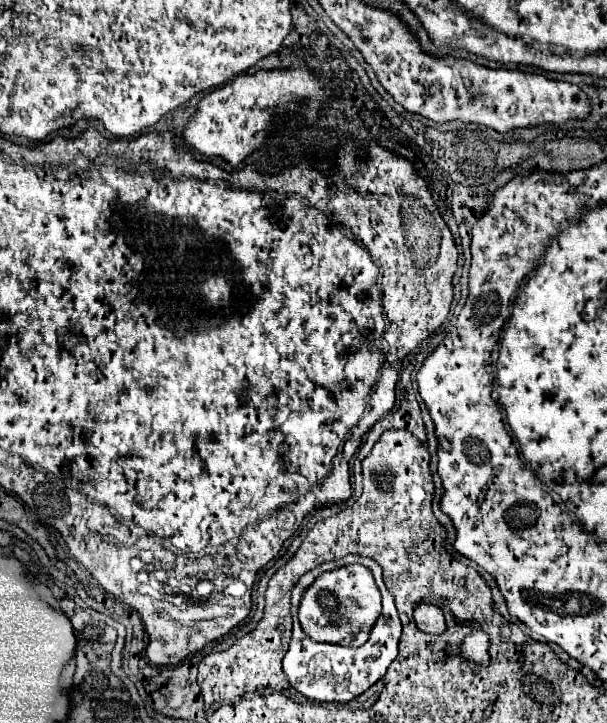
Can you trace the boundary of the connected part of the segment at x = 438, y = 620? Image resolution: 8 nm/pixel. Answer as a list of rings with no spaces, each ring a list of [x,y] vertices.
[[[422,602],[414,610],[414,620],[416,620],[418,630],[428,632],[428,634],[442,634],[446,630],[446,620],[444,620],[442,608],[436,604],[430,604],[430,602]]]

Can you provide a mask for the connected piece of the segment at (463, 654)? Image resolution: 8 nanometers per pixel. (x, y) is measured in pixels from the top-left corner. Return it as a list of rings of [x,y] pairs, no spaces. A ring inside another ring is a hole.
[[[474,632],[470,636],[466,636],[462,642],[460,642],[460,658],[466,658],[470,662],[476,662],[480,666],[488,666],[490,664],[490,654],[488,654],[488,648],[490,648],[490,640],[488,640],[488,634],[484,632]]]

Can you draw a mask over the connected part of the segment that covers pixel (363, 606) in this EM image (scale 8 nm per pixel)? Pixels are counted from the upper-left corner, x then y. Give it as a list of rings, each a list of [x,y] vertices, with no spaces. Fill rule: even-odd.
[[[350,564],[350,566],[342,566],[320,574],[314,586],[308,592],[304,592],[298,612],[300,612],[298,620],[302,630],[314,642],[330,642],[338,646],[362,646],[368,640],[370,630],[382,612],[382,598],[380,598],[378,586],[374,584],[372,572],[360,564]],[[322,590],[334,592],[334,596],[340,600],[338,612],[318,610],[318,594]]]

